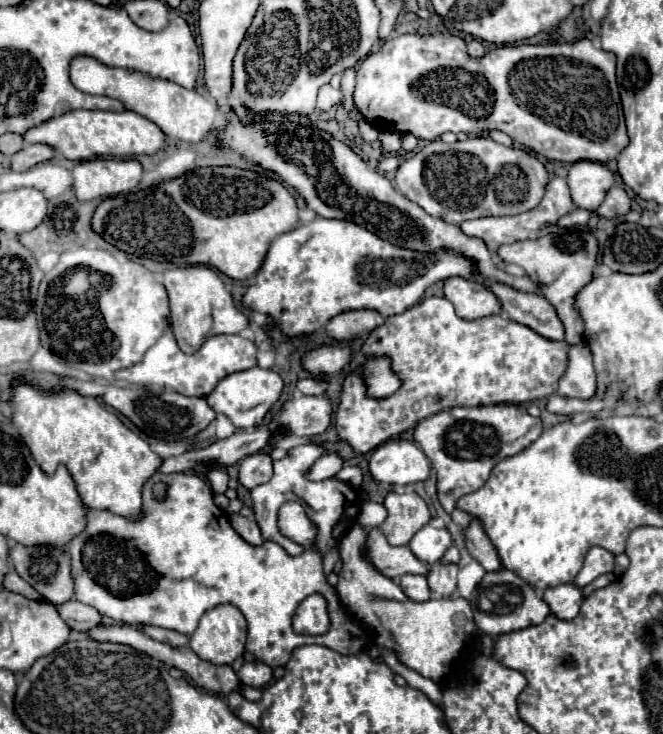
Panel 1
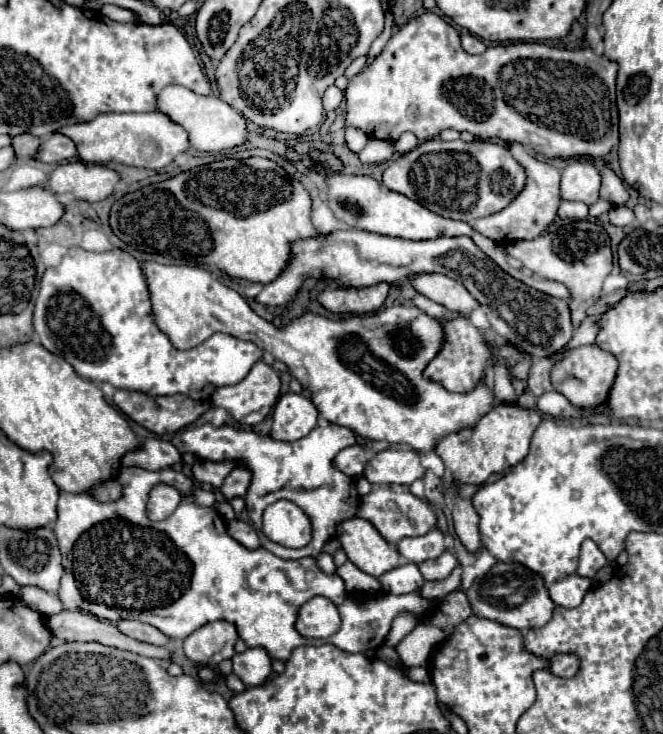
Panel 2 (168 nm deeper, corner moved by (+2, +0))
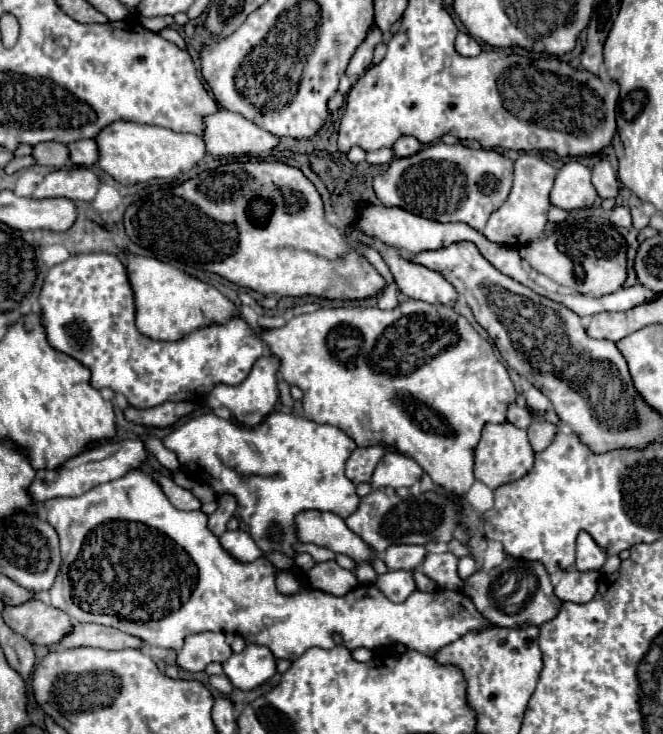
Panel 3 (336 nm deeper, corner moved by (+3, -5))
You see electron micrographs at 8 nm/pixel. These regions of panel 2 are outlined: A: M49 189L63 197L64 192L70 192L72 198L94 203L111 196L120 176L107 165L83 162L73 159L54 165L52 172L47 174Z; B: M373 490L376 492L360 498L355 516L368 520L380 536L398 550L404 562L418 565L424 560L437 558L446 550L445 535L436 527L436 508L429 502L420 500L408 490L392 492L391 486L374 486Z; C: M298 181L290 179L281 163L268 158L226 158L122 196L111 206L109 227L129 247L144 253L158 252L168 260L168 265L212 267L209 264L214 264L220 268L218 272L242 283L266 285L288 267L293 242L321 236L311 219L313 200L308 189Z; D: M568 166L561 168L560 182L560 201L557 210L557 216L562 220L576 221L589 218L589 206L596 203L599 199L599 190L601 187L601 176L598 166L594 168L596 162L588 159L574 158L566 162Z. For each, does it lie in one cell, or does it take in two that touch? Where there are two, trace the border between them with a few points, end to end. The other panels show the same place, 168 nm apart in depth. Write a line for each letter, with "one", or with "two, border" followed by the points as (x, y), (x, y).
A: one
B: two, border (436, 529), (430, 529), (421, 535), (402, 537), (395, 546)
C: one
D: two, border (562, 201), (577, 200), (588, 206)

